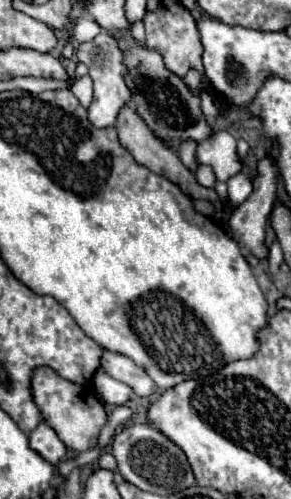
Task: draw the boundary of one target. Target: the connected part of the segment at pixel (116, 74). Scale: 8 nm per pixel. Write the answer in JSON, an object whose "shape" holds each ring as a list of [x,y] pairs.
{"shape":[[[101,31],[93,41],[81,43],[77,47],[77,59],[81,63],[85,63],[89,67],[89,77],[93,79],[93,103],[89,105],[89,121],[93,121],[93,125],[115,125],[117,115],[121,111],[121,107],[131,99],[131,89],[127,87],[127,67],[125,67],[125,51],[119,47],[117,39],[107,33]]]}

